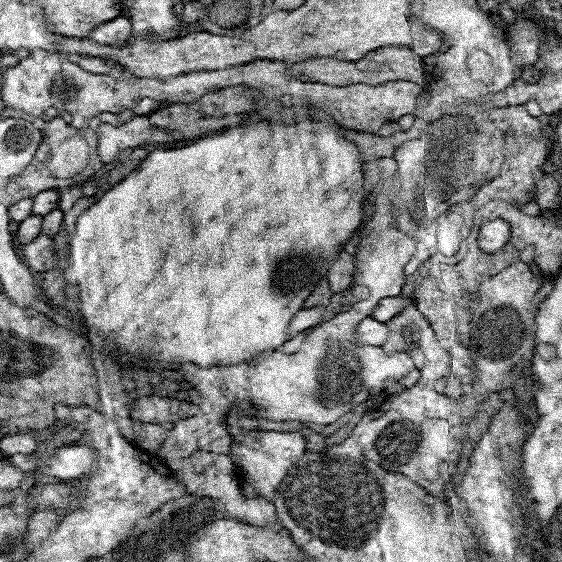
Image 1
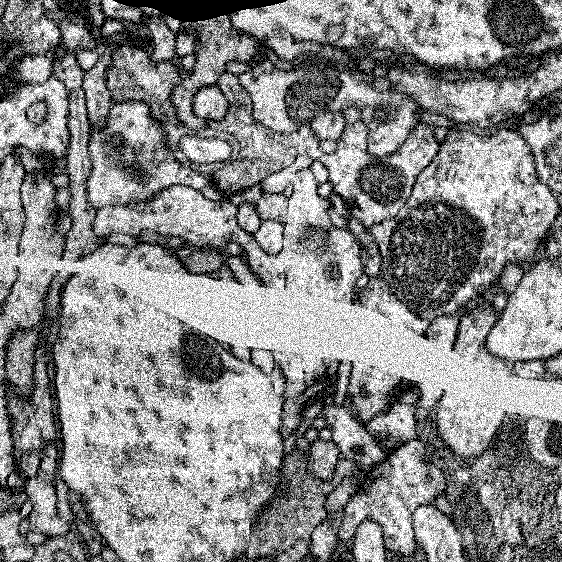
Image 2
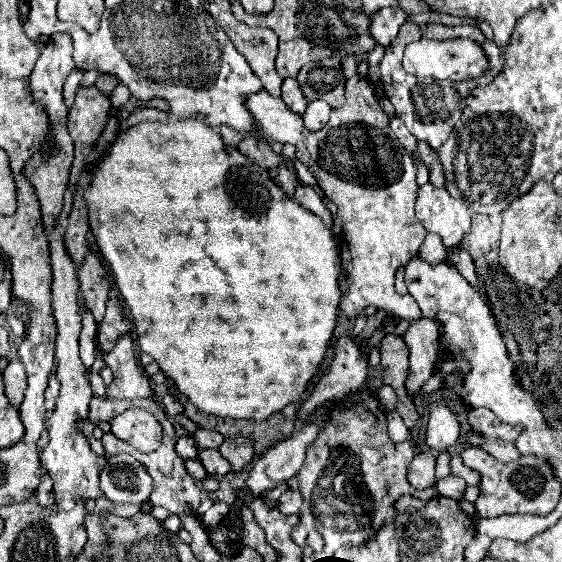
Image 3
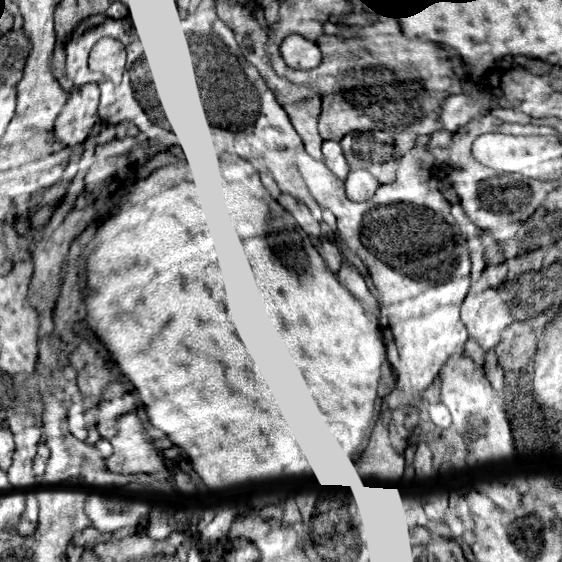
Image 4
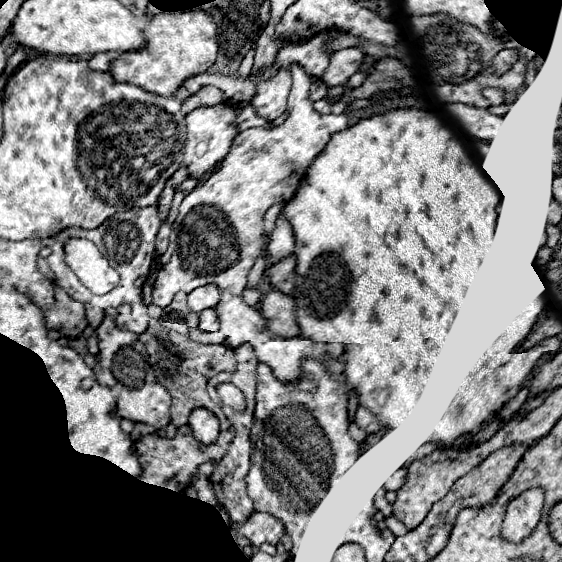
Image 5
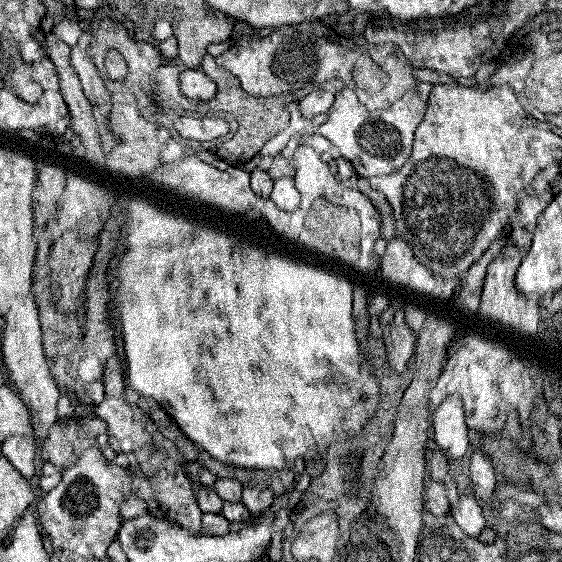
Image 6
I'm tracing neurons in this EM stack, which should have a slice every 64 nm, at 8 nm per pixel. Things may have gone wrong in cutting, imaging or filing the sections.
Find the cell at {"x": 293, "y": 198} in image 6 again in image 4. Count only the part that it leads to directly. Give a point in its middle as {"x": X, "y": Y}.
{"x": 360, "y": 185}

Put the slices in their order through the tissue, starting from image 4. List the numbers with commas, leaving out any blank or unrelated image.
4, 3, 5, 1, 2, 6

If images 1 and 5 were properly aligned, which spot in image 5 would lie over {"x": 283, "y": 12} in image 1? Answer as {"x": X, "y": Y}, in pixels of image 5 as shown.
{"x": 550, "y": 498}

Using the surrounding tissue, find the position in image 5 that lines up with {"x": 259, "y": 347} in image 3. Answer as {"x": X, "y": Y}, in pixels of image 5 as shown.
{"x": 427, "y": 174}

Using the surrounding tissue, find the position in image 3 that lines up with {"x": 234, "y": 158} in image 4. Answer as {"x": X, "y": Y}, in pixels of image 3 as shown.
{"x": 194, "y": 115}

